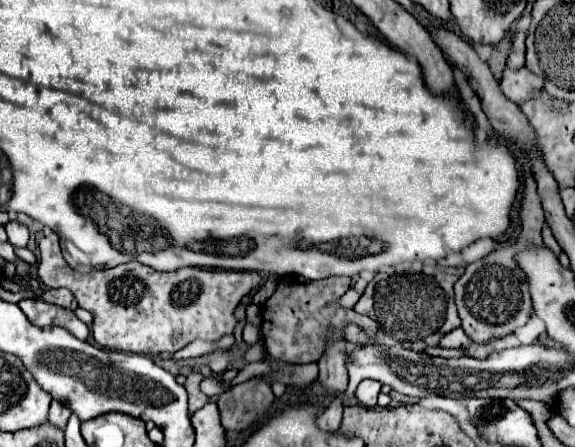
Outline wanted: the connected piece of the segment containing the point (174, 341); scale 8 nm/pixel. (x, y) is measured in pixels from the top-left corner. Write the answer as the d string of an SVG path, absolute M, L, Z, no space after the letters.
M49 232L39 242L39 266L37 276L47 288L69 288L79 302L81 308L93 314L91 336L99 348L117 350L117 352L133 352L143 356L157 356L157 354L175 354L177 350L185 348L189 342L201 340L219 340L225 334L233 334L235 330L235 316L233 310L237 304L261 284L261 276L257 272L227 272L227 270L205 270L205 268L179 268L173 272L157 272L149 266L139 262L119 264L115 268L95 270L89 274L79 274L63 260L59 250L59 236Z

